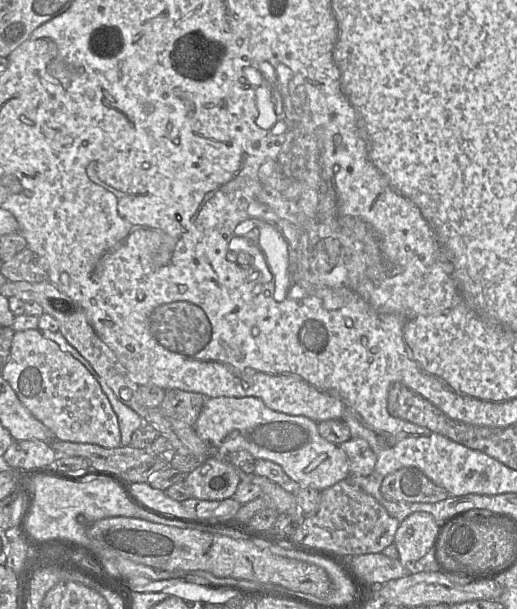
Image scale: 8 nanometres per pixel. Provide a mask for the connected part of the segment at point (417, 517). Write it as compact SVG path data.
M414 512L399 523L394 544L399 560L410 571L411 566L432 548L439 524L427 512Z

